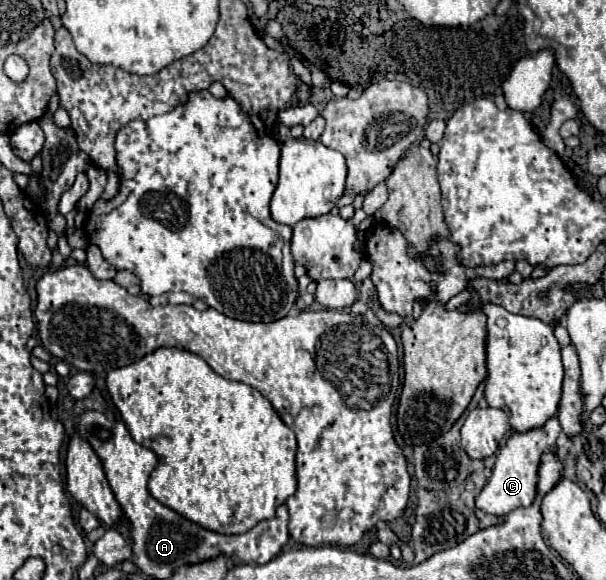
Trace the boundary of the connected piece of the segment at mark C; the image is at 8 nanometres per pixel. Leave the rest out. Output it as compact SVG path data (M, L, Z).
M557 417L549 419L543 429L533 429L527 433L513 433L509 437L509 441L505 443L505 447L499 449L497 459L495 459L495 467L493 467L493 475L489 477L489 481L481 489L481 493L475 497L475 505L481 511L485 511L489 515L497 515L497 517L505 517L519 507L529 507L535 499L537 467L539 467L541 453L545 449L557 447L555 441L557 441L559 433L561 433L561 425L559 425Z

